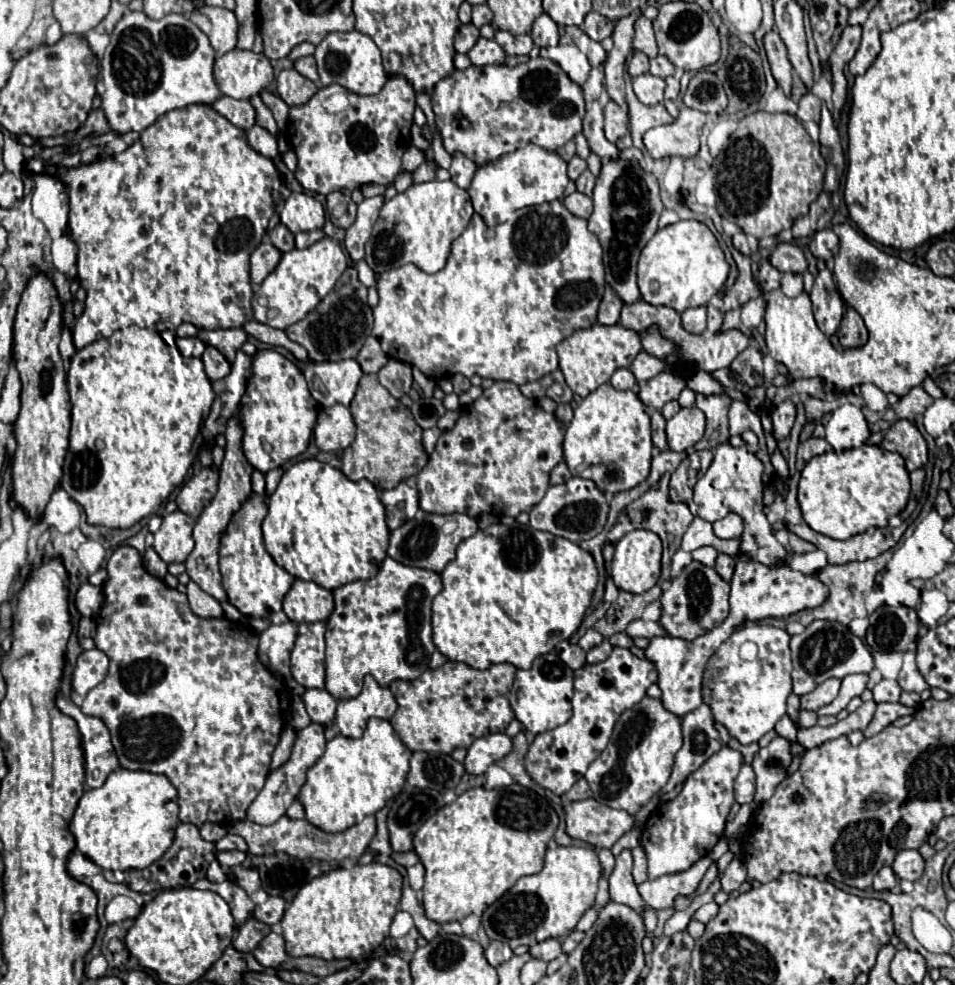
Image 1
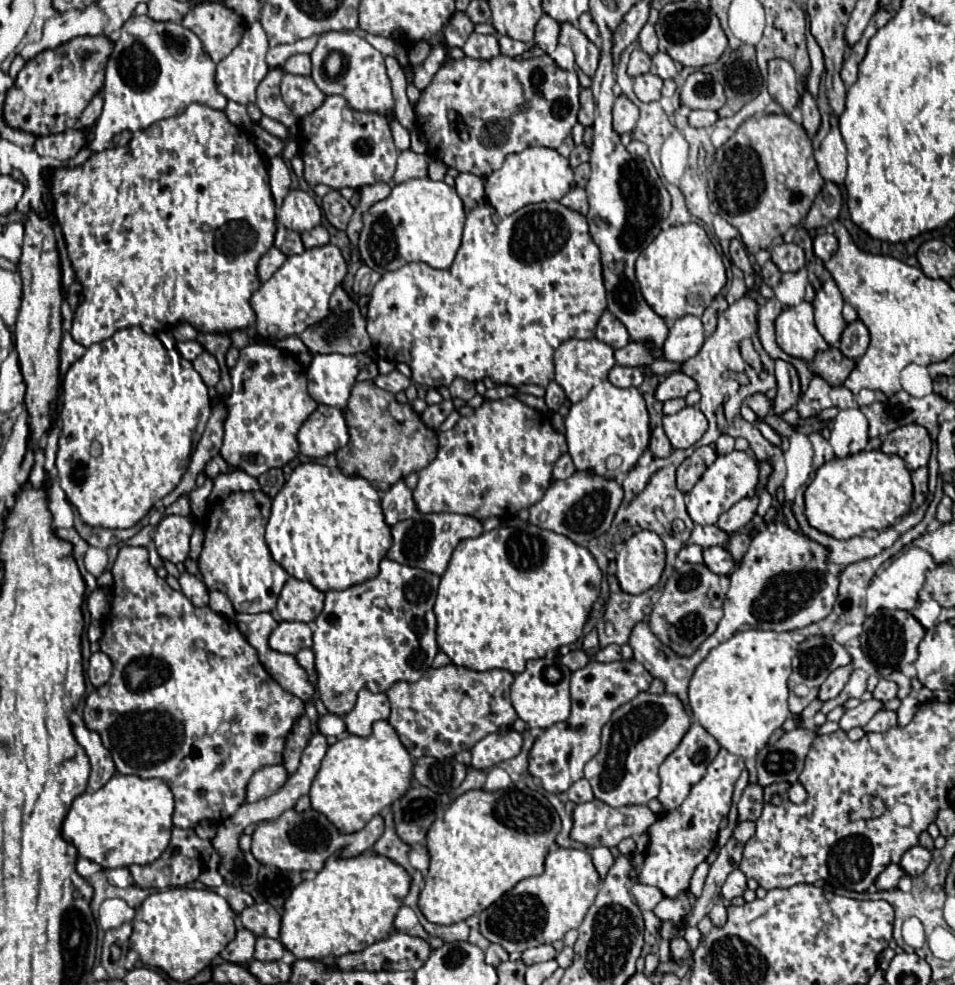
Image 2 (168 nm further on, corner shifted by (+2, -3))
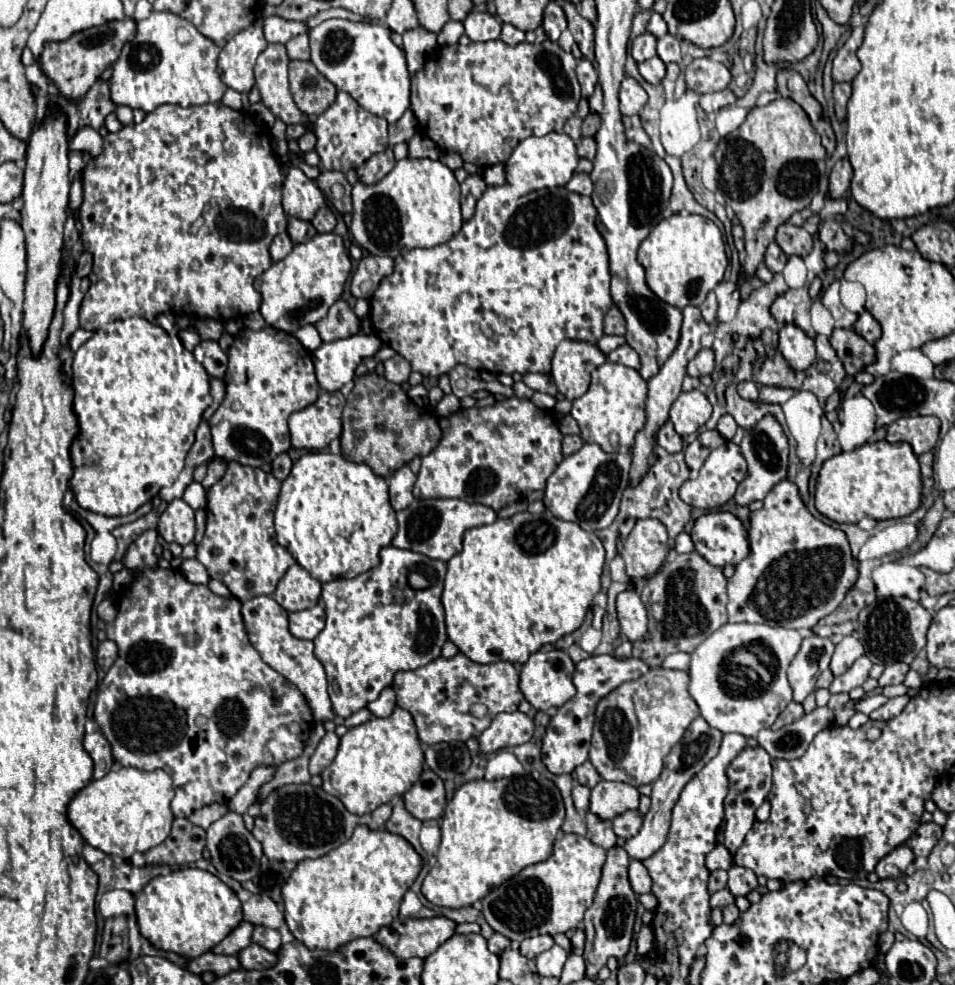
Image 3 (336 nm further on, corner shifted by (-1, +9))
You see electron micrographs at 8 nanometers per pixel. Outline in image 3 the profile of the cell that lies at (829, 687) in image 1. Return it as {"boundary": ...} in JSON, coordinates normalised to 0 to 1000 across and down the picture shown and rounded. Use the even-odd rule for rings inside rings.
{"boundary":[[[884,646],[877,654],[875,654],[875,660],[873,660],[873,666],[871,666],[871,672],[869,672],[869,680],[873,682],[873,686],[880,686],[884,684],[896,668],[901,668],[905,664],[905,658],[903,654],[894,648],[894,646]]]}

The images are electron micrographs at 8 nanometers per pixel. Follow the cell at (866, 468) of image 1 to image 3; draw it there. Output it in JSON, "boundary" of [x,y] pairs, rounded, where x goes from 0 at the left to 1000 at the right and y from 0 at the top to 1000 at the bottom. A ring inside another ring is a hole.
{"boundary":[[[921,447],[915,451],[909,449],[892,459],[882,459],[863,469],[854,491],[857,520],[877,532],[896,532],[905,524],[915,528],[945,526],[955,522],[963,510],[963,473],[953,451],[932,451]]]}

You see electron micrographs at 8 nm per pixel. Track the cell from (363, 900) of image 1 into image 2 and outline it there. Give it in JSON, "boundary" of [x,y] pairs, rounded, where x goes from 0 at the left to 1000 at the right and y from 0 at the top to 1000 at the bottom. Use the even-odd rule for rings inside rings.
{"boundary":[[[382,865],[372,871],[345,871],[340,881],[332,887],[330,893],[317,893],[307,902],[305,910],[296,920],[294,934],[294,958],[311,973],[311,975],[336,975],[336,973],[353,973],[365,966],[378,966],[386,958],[401,954],[412,946],[412,932],[422,918],[422,912],[428,908],[430,889],[414,875],[393,865]]]}

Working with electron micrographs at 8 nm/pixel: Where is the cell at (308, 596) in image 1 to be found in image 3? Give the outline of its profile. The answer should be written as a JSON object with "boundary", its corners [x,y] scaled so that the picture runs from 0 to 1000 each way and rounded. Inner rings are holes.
{"boundary":[[[308,573],[293,587],[285,607],[293,615],[297,615],[299,621],[312,621],[331,615],[335,601],[337,601],[337,593],[329,589],[314,573]]]}

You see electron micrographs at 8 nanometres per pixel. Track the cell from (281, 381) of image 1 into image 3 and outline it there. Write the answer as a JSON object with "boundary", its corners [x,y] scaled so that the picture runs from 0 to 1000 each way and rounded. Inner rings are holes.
{"boundary":[[[279,331],[274,335],[258,333],[245,341],[245,349],[239,353],[239,376],[235,382],[235,390],[237,390],[237,404],[224,418],[224,422],[218,426],[224,459],[228,465],[237,469],[247,467],[264,475],[272,475],[285,469],[291,461],[302,459],[304,455],[302,422],[329,410],[335,400],[325,357],[314,349],[314,345],[308,339],[293,337],[285,331]]]}

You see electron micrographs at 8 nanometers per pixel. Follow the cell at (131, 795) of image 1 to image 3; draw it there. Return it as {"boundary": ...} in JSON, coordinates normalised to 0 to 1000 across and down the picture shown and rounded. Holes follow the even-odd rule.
{"boundary":[[[121,778],[109,790],[96,792],[77,808],[71,818],[71,830],[94,859],[113,869],[134,873],[140,865],[153,865],[176,851],[182,832],[178,822],[180,810],[180,790],[172,782],[155,784]]]}

